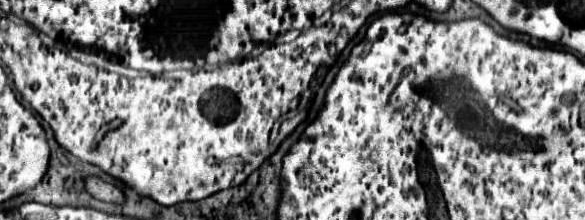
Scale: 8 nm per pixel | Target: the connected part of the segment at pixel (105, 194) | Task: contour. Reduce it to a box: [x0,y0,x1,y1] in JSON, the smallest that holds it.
[87,178,125,202]

